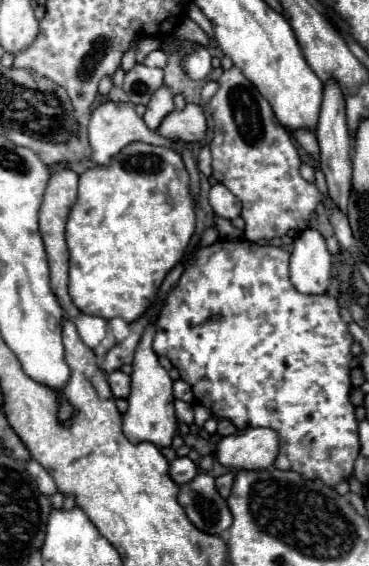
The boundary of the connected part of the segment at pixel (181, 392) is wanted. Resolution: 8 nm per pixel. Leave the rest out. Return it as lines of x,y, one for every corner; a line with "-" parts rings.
176,380
176,382
174,382
174,398
184,400
184,402
188,402
188,404
194,404
194,394
192,394
190,384
184,382
184,380

